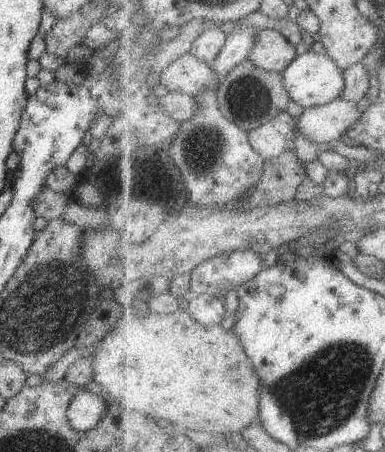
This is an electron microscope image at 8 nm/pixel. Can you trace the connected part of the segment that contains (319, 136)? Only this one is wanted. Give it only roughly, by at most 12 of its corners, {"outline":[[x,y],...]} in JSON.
{"outline":[[341,98],[306,109],[298,123],[312,143],[345,140],[362,116]]}

